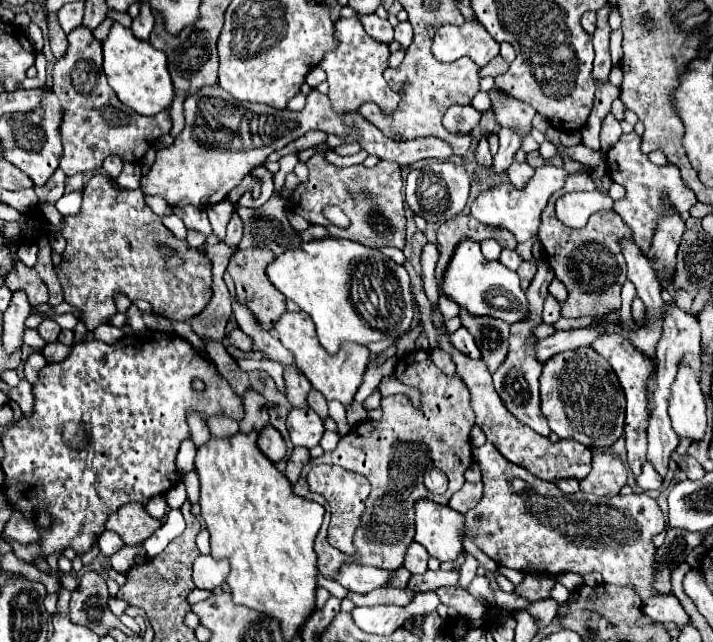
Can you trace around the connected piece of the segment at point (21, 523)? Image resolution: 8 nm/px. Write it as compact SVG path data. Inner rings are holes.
M12 511L12 517L6 523L6 527L4 527L4 535L12 537L12 539L16 539L20 543L38 541L38 531L36 531L34 523L28 521L28 519L24 519L22 513L18 513L18 511Z

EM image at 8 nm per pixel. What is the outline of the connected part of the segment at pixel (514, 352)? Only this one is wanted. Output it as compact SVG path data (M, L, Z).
M532 321L532 325L512 325L508 355L506 355L504 363L494 373L494 387L496 387L496 393L500 395L500 399L504 401L506 409L510 409L510 413L516 419L524 421L538 435L548 437L550 429L548 429L548 423L544 421L544 417L540 413L540 393L538 393L538 377L542 373L542 363L538 363L536 357L532 357L534 347L526 345L526 337L532 335L532 329L536 325L540 325L540 321Z

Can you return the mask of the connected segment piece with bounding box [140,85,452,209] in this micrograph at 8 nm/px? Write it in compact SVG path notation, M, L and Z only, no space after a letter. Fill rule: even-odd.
M218 85L202 87L196 93L186 97L184 119L186 119L184 131L174 139L172 147L166 147L166 149L156 153L156 161L152 165L152 171L140 179L140 189L146 195L160 195L172 207L180 207L180 205L200 207L202 205L202 209L206 209L206 205L214 205L214 203L226 199L230 189L234 189L246 173L250 173L254 167L262 165L272 151L278 151L278 149L286 147L290 141L302 137L308 131L324 131L326 135L338 135L344 143L360 143L360 147L368 155L374 155L382 161L394 161L400 167L402 165L412 165L412 163L422 161L422 159L448 159L452 155L452 149L448 147L448 143L440 141L438 137L422 137L422 139L416 139L416 141L396 143L396 141L384 137L366 119L362 119L358 111L356 113L346 113L344 117L336 117L336 113L332 113L332 105L330 105L328 97L318 93L316 89L308 95L306 107L302 111L290 111L290 109L276 109L276 107L260 105L260 103L238 101L238 99L230 97L230 93L224 91Z

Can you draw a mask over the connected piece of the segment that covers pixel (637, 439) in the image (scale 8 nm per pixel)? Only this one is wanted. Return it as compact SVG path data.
M612 333L612 335L602 335L592 343L594 351L598 355L604 355L612 369L616 371L620 385L626 393L626 425L624 425L624 437L626 437L626 451L628 451L628 467L630 471L638 477L642 473L642 463L646 461L644 453L646 453L646 427L648 427L648 417L650 417L650 409L648 409L648 379L654 375L654 365L652 361L638 351L626 337L622 337L620 333Z

